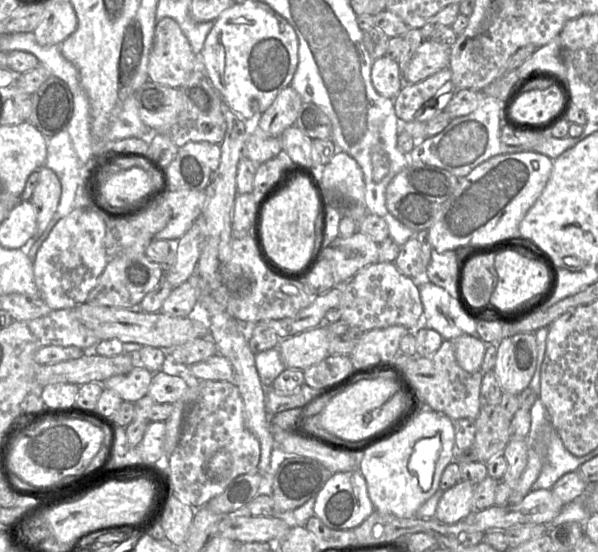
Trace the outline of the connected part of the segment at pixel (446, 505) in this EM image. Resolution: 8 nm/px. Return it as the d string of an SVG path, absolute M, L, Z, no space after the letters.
M461 480L445 490L438 502L434 518L444 524L455 524L464 520L473 511L476 485Z

